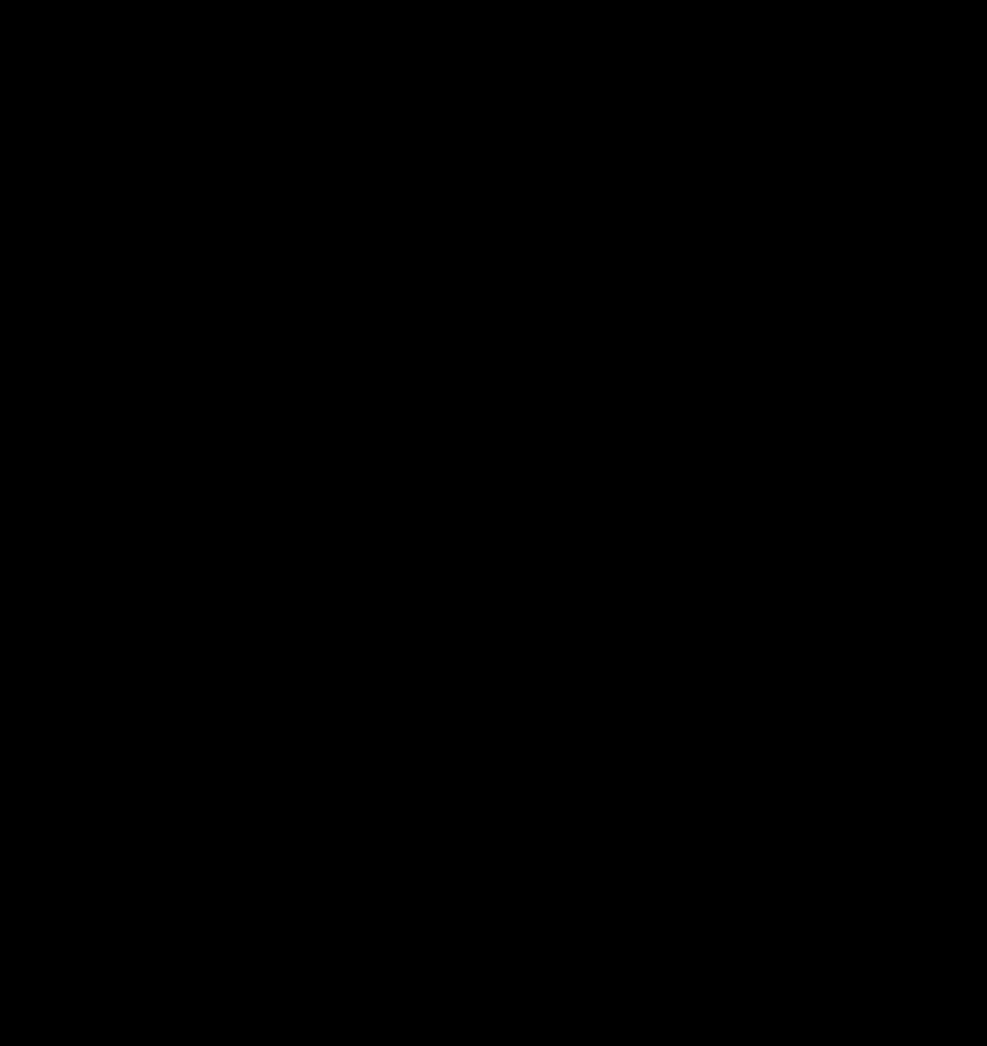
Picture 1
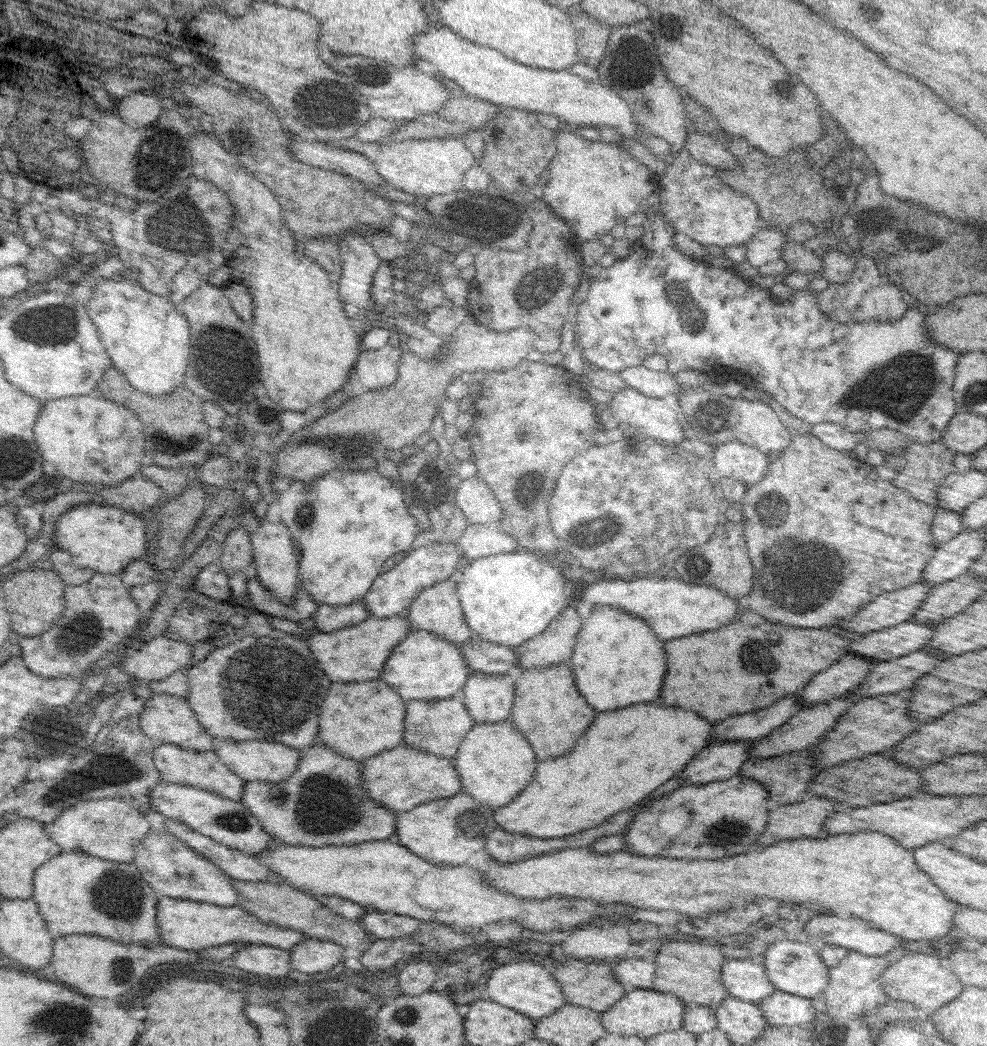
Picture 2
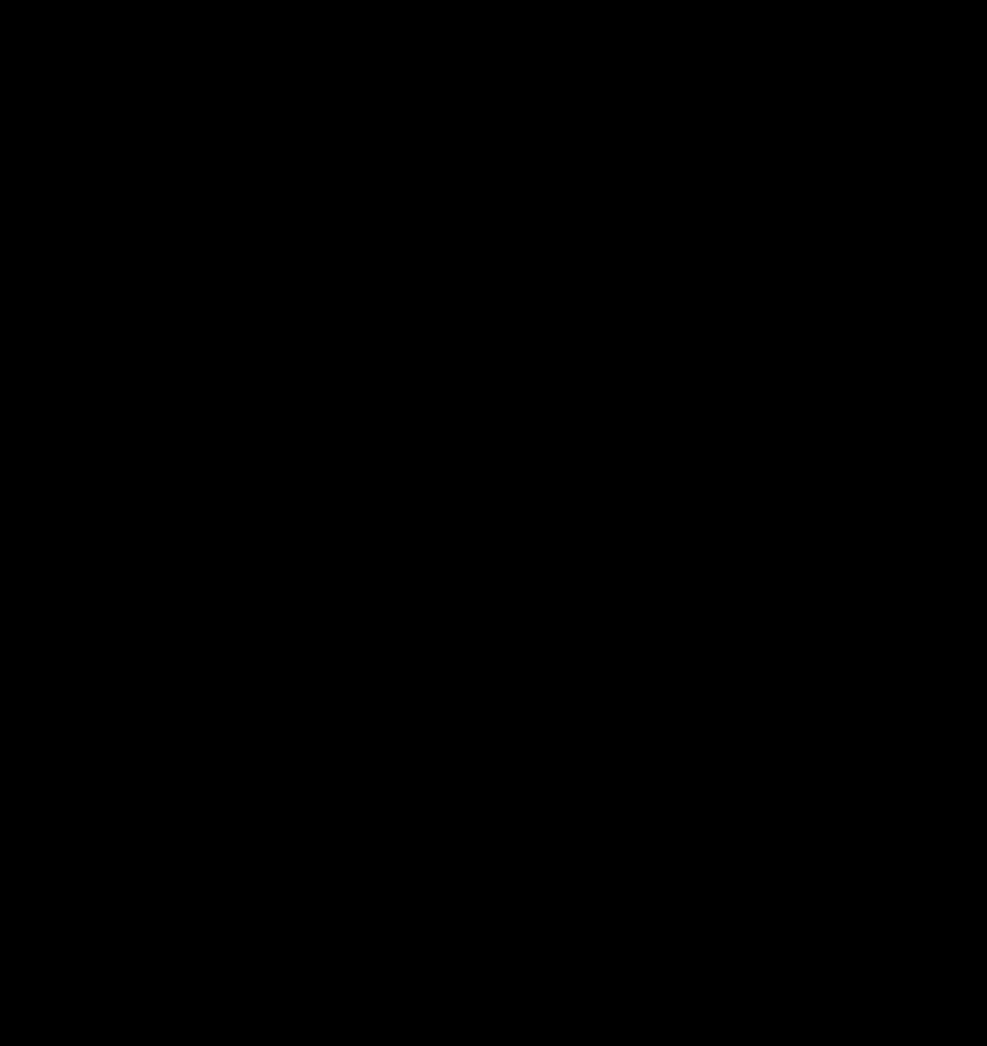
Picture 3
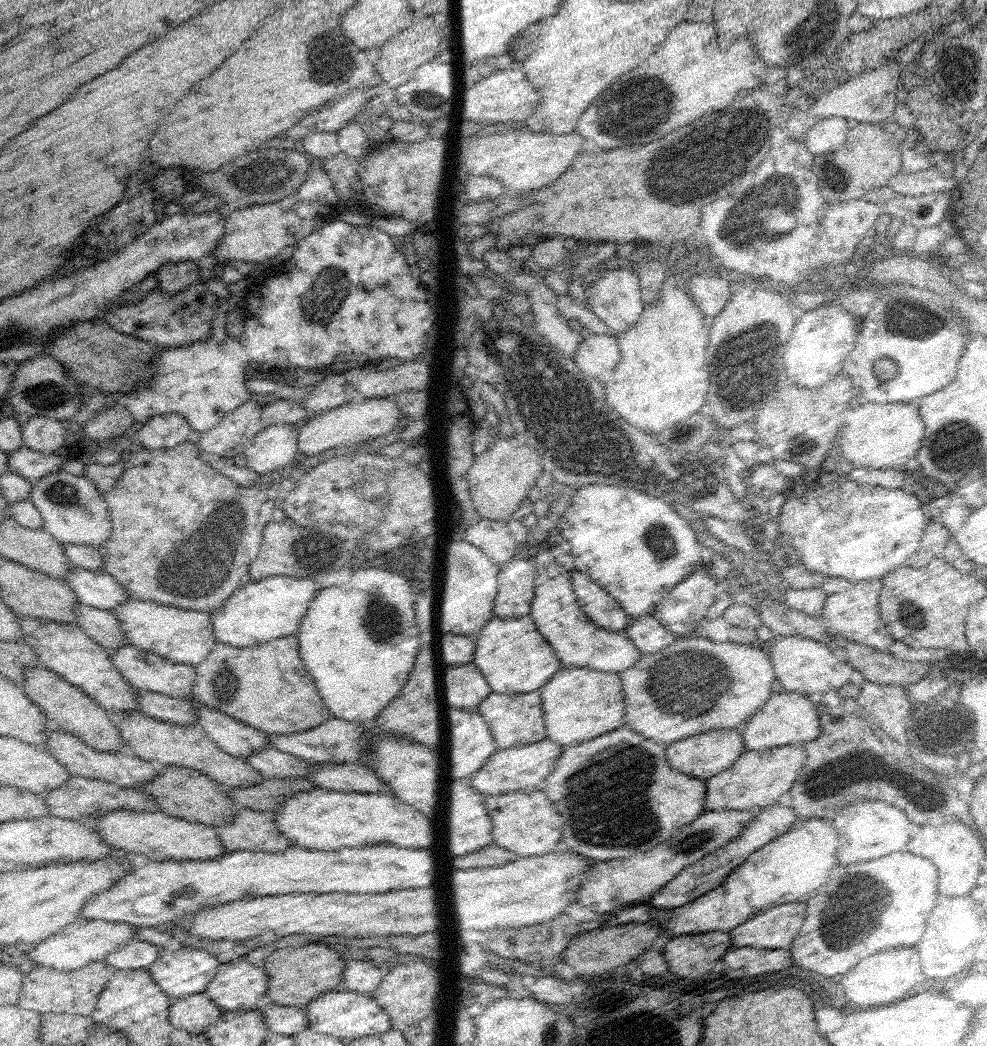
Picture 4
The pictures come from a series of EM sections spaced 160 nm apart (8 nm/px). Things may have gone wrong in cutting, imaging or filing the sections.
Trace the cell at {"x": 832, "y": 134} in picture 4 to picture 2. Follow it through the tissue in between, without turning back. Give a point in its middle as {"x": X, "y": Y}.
{"x": 141, "y": 109}

